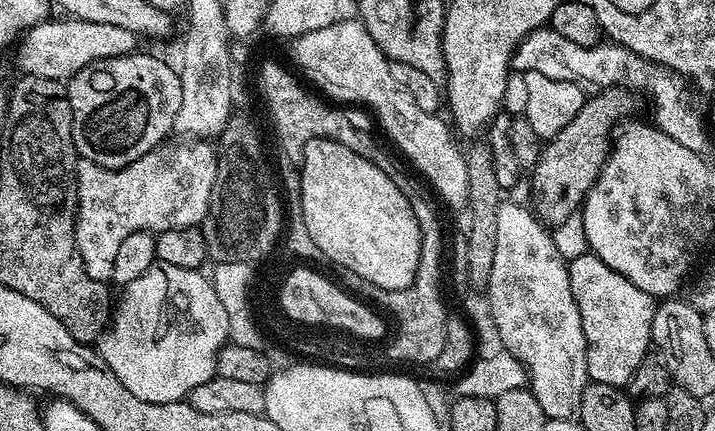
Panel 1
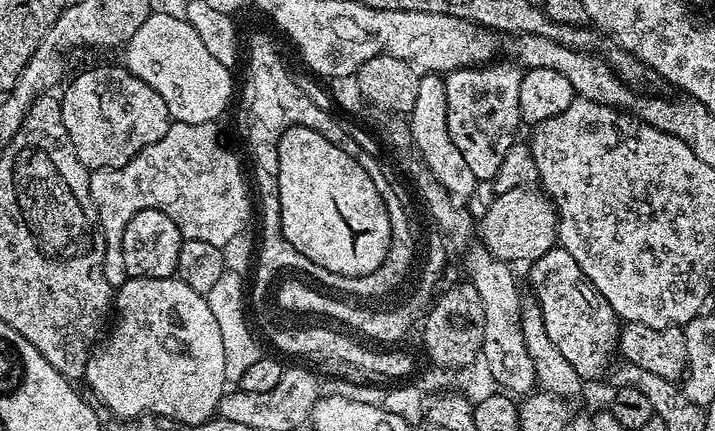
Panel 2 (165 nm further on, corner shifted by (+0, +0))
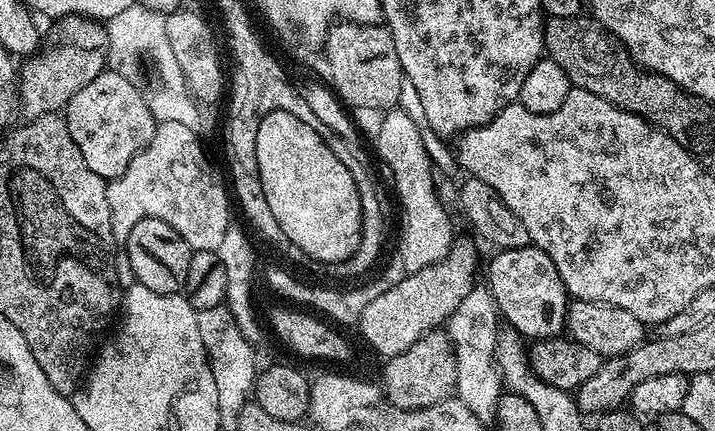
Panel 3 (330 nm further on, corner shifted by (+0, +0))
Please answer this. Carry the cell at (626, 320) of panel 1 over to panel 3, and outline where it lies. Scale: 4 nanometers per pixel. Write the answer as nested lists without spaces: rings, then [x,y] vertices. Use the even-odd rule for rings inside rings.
[[[529,246],[501,248],[495,255],[488,264],[486,287],[492,293],[497,313],[508,319],[511,331],[532,342],[561,335],[566,328],[570,297],[554,262],[550,262],[550,254]]]

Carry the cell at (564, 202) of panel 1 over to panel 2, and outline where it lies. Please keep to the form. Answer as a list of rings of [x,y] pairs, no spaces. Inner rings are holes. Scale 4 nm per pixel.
[[[539,187],[511,188],[499,193],[497,200],[484,212],[484,217],[478,220],[483,247],[491,256],[505,262],[525,260],[531,262],[542,258],[546,250],[557,247],[556,238],[556,205],[545,196]]]

